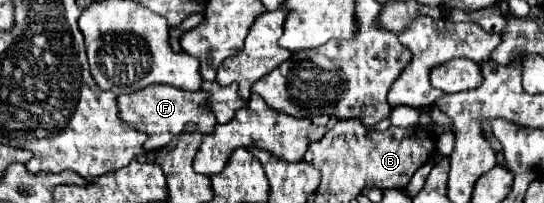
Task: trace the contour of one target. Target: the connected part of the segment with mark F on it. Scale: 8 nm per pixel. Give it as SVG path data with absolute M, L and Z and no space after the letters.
M155 84L155 86L147 86L131 96L119 96L117 104L119 104L119 116L131 124L133 128L149 134L149 142L145 144L147 152L159 150L163 148L171 136L179 136L181 132L201 132L203 136L211 134L217 126L217 120L211 112L211 108L207 106L207 98L209 92L205 90L197 90L197 92L185 92L173 86L163 86L163 84Z

